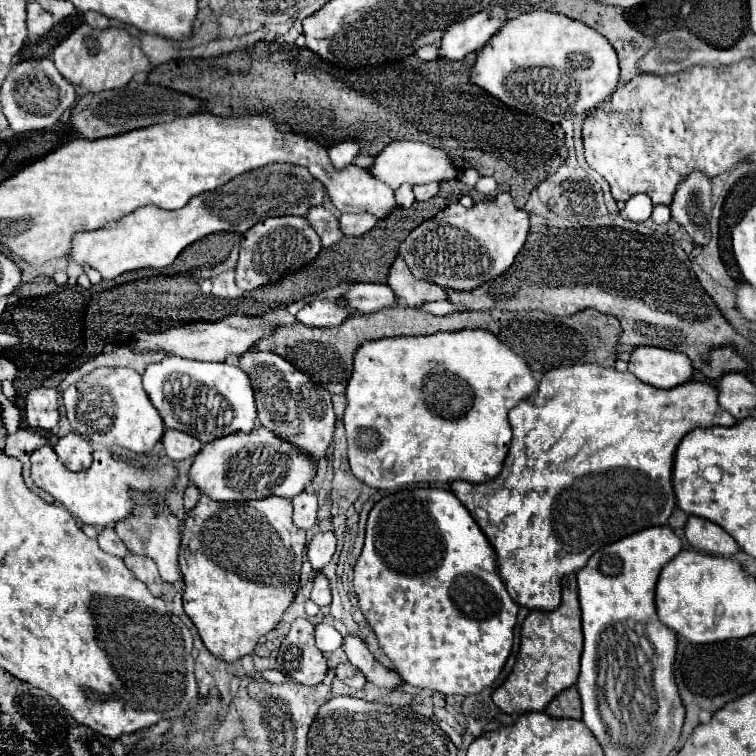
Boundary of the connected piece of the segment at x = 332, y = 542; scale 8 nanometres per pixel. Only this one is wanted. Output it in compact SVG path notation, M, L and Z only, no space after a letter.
M320 531L314 535L308 547L308 559L316 571L320 571L336 553L336 533L334 531Z

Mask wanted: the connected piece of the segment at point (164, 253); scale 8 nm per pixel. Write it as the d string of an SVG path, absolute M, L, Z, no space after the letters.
M272 163L246 171L220 189L210 193L200 193L188 201L186 207L178 211L164 211L156 205L146 205L134 213L124 215L118 221L98 229L82 231L72 237L72 249L68 259L78 265L88 265L96 269L104 279L114 279L126 271L142 267L168 267L178 257L182 249L194 241L220 231L244 233L258 221L274 215L306 215L310 207L322 205L324 189L318 179L310 175L306 167L290 163Z

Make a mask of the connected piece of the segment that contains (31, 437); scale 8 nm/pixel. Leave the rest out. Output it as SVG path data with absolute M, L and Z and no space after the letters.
M18 429L14 435L8 435L4 453L10 455L10 457L16 457L18 461L22 461L22 477L24 477L28 489L32 489L36 495L40 495L46 503L56 503L48 493L44 493L42 489L38 489L32 483L32 479L30 479L30 457L44 443L46 443L46 439L42 435L38 435L34 431L28 431L28 429Z

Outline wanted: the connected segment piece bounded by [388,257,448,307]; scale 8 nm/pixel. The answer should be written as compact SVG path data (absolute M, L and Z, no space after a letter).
M400 257L390 267L388 283L398 293L402 303L408 303L408 307L420 307L422 303L428 303L428 301L448 299L448 293L442 287L438 287L434 283L428 283L428 281L414 279L412 273L408 271L406 263Z

